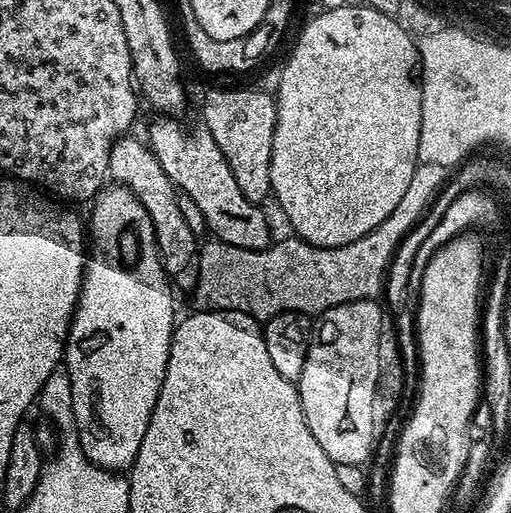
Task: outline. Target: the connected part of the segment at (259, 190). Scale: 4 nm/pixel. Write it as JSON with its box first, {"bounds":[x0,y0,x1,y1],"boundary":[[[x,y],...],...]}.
{"bounds":[204,87,276,205],"boundary":[[[216,87],[204,95],[204,126],[214,137],[218,149],[222,149],[222,157],[226,157],[226,165],[230,165],[230,173],[234,173],[234,181],[242,188],[242,194],[251,203],[260,205],[272,193],[270,185],[270,153],[274,149],[274,125],[276,124],[276,100],[264,91],[251,91],[248,87]]]}

